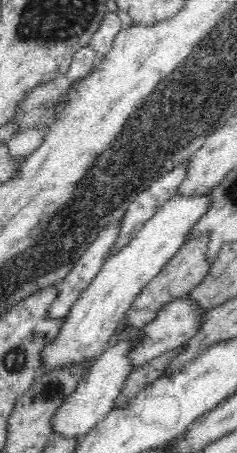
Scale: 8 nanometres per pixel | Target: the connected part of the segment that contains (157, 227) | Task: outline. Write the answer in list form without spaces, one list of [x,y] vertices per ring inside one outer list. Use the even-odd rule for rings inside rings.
[[[214,188],[210,189],[206,195],[180,196],[174,195],[169,198],[156,212],[147,224],[141,230],[138,230],[116,254],[110,255],[106,262],[102,265],[100,272],[93,278],[92,284],[81,294],[80,298],[72,305],[72,308],[66,314],[64,324],[60,328],[55,340],[51,344],[46,345],[41,352],[43,364],[40,364],[41,372],[54,370],[70,366],[80,362],[80,360],[88,360],[88,358],[98,358],[105,348],[108,346],[110,336],[113,336],[114,330],[120,324],[125,322],[125,314],[128,312],[132,302],[139,296],[139,293],[145,288],[148,282],[164,268],[164,265],[175,255],[175,252],[188,240],[189,232],[194,228],[194,224],[208,212],[209,206],[213,200]]]

